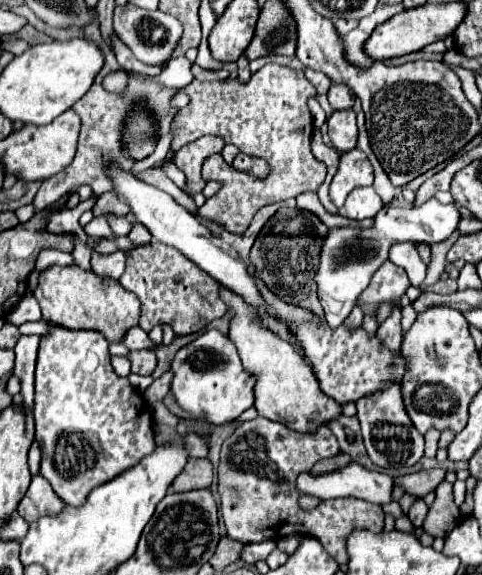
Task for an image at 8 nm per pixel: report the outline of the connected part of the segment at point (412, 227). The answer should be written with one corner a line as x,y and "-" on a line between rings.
429,199
421,207
383,207
375,215
375,225
371,229
331,229
323,249
321,249
321,267
315,277
319,285
319,297
321,305
325,309
325,321
329,327
339,327
345,317
351,313
355,299
361,295
361,291
369,285
371,275
377,271
377,267
387,259
387,251
391,243
395,241
427,241
427,243
439,243
445,241
459,225
461,211
455,203
443,205
437,199

